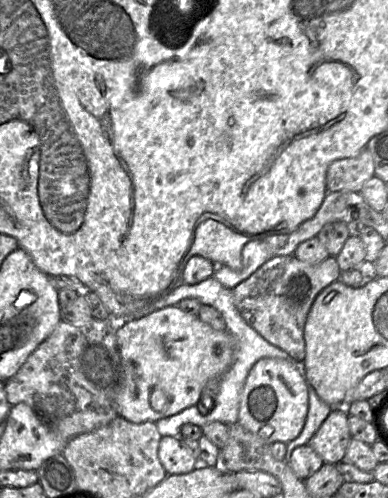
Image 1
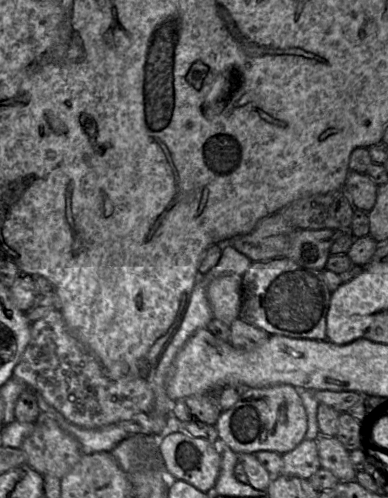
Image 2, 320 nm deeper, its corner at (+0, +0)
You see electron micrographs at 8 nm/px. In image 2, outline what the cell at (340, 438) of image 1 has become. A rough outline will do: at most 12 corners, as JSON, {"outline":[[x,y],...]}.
{"outline":[[316,440],[282,455],[281,474],[310,479],[321,469]]}

